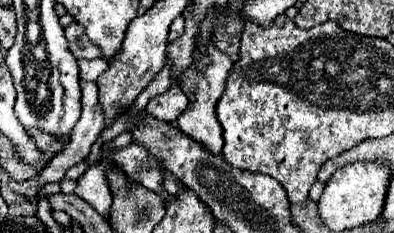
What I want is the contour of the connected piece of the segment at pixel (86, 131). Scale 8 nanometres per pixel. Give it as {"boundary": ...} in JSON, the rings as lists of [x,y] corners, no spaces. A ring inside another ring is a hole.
{"boundary":[[[80,82],[82,88],[82,116],[80,122],[76,122],[68,146],[52,158],[52,162],[40,172],[38,184],[44,188],[46,184],[60,182],[66,174],[66,170],[80,160],[84,160],[90,154],[90,146],[98,140],[102,128],[104,128],[104,114],[98,104],[96,96],[96,84],[94,82]]]}

